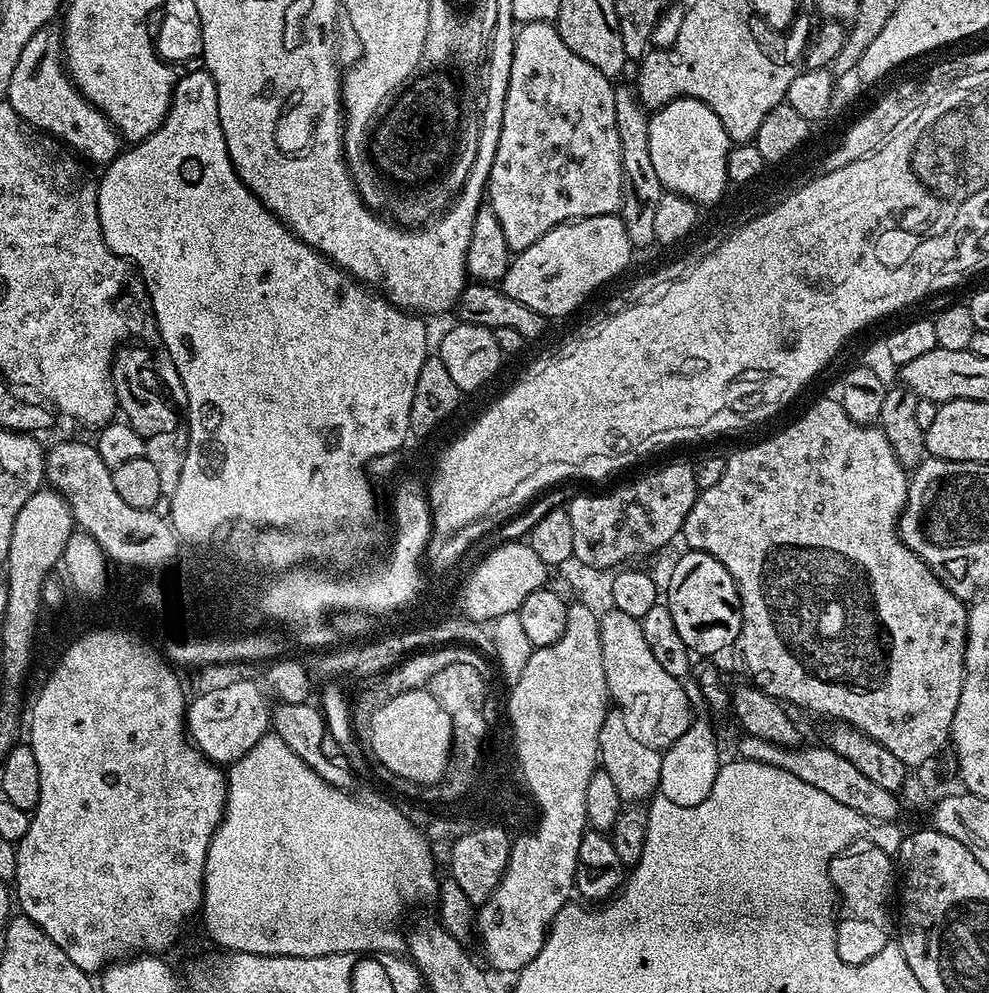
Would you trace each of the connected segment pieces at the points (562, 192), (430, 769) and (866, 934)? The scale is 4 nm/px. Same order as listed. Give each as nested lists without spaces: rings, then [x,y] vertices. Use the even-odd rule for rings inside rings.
[[[530,22],[517,27],[514,62],[510,62],[510,82],[502,110],[502,135],[498,138],[498,150],[494,153],[494,166],[490,166],[486,193],[487,207],[494,210],[494,218],[498,218],[498,226],[502,226],[502,234],[508,243],[509,253],[519,254],[522,250],[534,246],[534,242],[538,242],[542,234],[554,230],[560,224],[580,220],[583,216],[610,216],[619,213],[624,179],[622,178],[622,154],[618,142],[618,122],[614,122],[615,93],[616,88],[610,77],[602,74],[602,70],[597,70],[595,66],[590,66],[590,62],[578,58],[578,54],[574,54],[574,50],[570,50],[570,46],[562,42],[562,34],[558,34],[555,23]]]
[[[423,687],[411,688],[390,698],[372,712],[370,723],[366,728],[367,741],[372,744],[379,762],[419,786],[439,785],[451,754],[452,723],[450,714],[446,714]]]
[[[864,848],[850,856],[841,854],[828,863],[832,887],[838,897],[838,923],[836,925],[836,949],[842,962],[863,966],[876,956],[885,955],[888,943],[894,940],[894,897],[898,892],[898,872],[894,860],[880,848]]]

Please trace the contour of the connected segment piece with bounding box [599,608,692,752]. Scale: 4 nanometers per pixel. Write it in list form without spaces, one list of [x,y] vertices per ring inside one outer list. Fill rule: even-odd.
[[[610,608],[608,612],[601,613],[599,624],[599,638],[602,640],[603,669],[605,671],[608,694],[615,707],[625,719],[629,733],[638,742],[645,743],[651,749],[658,749],[661,752],[669,748],[678,738],[687,735],[692,722],[692,706],[690,700],[677,677],[666,672],[659,665],[657,658],[650,651],[646,643],[646,636],[642,632],[639,620],[623,614],[622,611]]]

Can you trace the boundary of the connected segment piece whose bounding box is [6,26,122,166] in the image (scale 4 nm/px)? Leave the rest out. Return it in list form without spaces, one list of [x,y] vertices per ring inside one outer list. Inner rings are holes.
[[[59,27],[40,28],[34,34],[34,38],[26,42],[26,50],[22,50],[22,58],[18,58],[18,66],[14,66],[14,75],[10,77],[10,90],[6,102],[28,124],[47,132],[49,136],[53,136],[73,153],[79,154],[85,161],[93,160],[94,163],[100,164],[99,166],[107,166],[122,151],[122,137],[115,126],[73,84],[66,67],[64,37]]]

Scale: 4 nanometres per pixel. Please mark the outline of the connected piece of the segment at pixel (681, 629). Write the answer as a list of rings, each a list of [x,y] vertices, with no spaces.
[[[684,550],[677,558],[668,580],[666,603],[670,618],[674,618],[674,626],[682,642],[686,642],[689,653],[716,656],[735,645],[742,630],[738,586],[734,578],[730,578],[730,570],[709,552]]]

